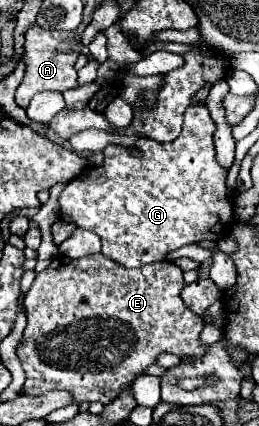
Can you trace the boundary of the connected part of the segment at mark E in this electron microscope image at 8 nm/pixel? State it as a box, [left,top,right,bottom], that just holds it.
[16,253,208,405]

